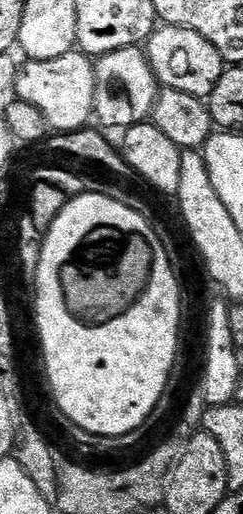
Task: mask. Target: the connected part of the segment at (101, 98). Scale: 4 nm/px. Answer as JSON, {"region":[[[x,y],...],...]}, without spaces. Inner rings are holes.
{"region":[[[162,24],[154,29],[144,48],[132,45],[96,58],[93,66],[93,112],[96,120],[99,119],[106,125],[106,130],[124,131],[132,125],[140,125],[150,120],[153,105],[157,102],[159,86],[175,91],[187,91],[187,95],[208,99],[226,68],[227,62],[221,58],[214,45],[203,39],[203,35],[183,27]],[[144,49],[149,61],[145,58]]]}

